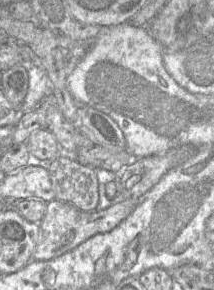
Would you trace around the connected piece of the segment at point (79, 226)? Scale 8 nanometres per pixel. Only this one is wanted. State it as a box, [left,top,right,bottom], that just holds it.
[33,200,137,261]

